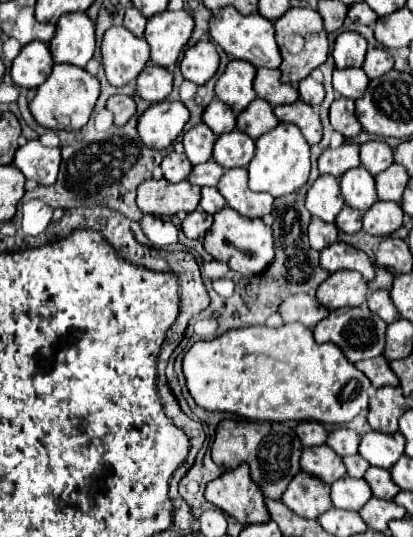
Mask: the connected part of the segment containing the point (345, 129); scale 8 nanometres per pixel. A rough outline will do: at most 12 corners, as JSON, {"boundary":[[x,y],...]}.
{"boundary":[[335,99],[329,109],[333,129],[347,139],[361,133],[355,101]]}

